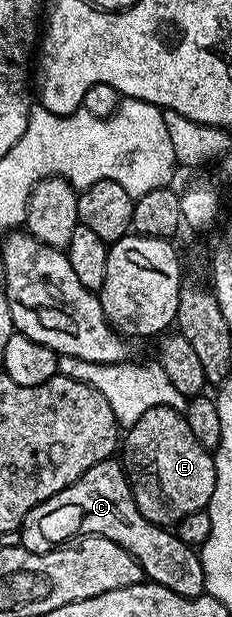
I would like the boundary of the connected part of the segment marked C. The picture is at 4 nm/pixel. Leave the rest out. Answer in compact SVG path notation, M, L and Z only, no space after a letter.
M119 460L93 464L93 468L89 468L73 484L37 504L37 508L25 516L21 533L22 545L34 554L44 554L46 550L62 546L81 534L100 534L128 550L139 562L144 575L157 585L186 598L198 598L205 590L203 565L196 547L185 544L178 533L168 527L153 524L141 516L133 500L131 485L127 482L127 471Z

